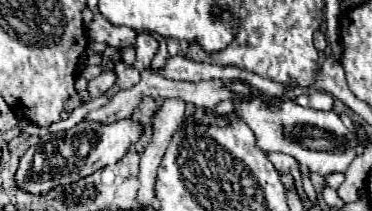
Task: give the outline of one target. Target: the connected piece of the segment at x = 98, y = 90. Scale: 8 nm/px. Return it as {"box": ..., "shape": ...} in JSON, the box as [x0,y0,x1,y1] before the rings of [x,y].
{"box":[88,70,116,98],"shape":[[[112,70],[112,72],[104,72],[104,74],[100,74],[98,78],[90,80],[90,84],[88,84],[90,98],[98,98],[98,96],[102,96],[114,82],[116,82],[116,72],[114,72],[114,70]]]}

